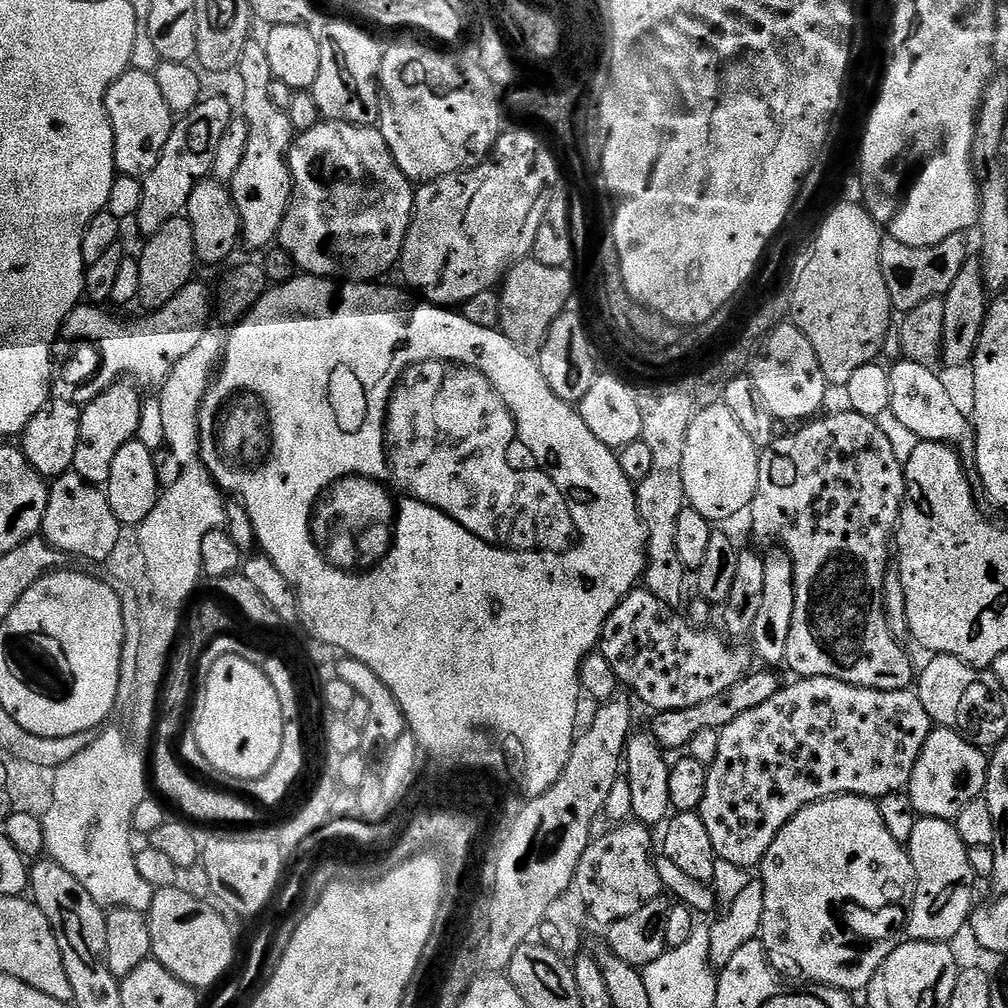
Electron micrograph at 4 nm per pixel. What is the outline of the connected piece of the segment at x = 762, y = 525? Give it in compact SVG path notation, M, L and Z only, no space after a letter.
M851 410L836 412L833 416L821 415L811 422L805 423L797 432L789 436L777 435L770 447L760 453L760 469L758 470L758 490L752 499L750 517L752 516L752 532L758 539L764 540L773 536L779 542L794 566L794 582L796 597L794 598L794 622L790 622L790 642L786 642L786 658L784 664L793 672L793 677L834 678L843 684L852 684L856 688L873 688L879 692L902 692L913 683L914 668L908 661L906 653L900 649L898 641L892 637L892 628L888 625L888 612L884 609L884 575L890 568L890 545L900 519L900 506L904 503L904 465L900 464L889 439L876 425L875 419L863 416Z

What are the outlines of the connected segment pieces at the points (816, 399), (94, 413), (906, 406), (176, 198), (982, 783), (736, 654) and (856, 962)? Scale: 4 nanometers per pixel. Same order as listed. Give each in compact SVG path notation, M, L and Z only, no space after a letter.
M791 322L780 324L769 333L751 363L750 374L754 378L754 386L758 386L758 394L762 394L762 402L766 402L770 414L780 422L811 421L821 411L819 408L830 391L822 366L818 366L818 354L814 354L814 346L810 346L810 338L806 338L806 334Z
M121 378L115 384L111 384L105 392L99 392L97 396L91 397L87 401L89 404L80 408L80 441L78 450L74 454L72 471L77 472L87 484L107 485L110 478L110 466L114 463L114 457L118 455L118 450L122 450L122 446L126 446L126 442L137 439L139 432L136 431L140 428L139 391L141 392L141 389L135 383Z
M901 358L888 368L890 374L890 409L919 441L949 444L960 454L960 463L968 477L976 476L976 430L969 413L960 409L950 389L944 385L935 367Z
M205 95L194 110L179 117L170 130L170 138L166 138L166 146L162 146L162 158L158 158L158 166L143 177L142 206L138 206L134 224L144 231L145 237L153 236L158 229L166 226L174 217L181 215L190 202L190 194L194 194L194 186L212 176L214 150L218 150L218 141L226 126L234 118L232 104L224 96Z
M933 727L918 762L912 767L912 778L906 785L917 817L933 816L939 820L952 820L962 810L962 806L983 797L988 781L988 762L989 757L981 749L954 730Z
M637 586L631 592L626 594L626 598L622 598L618 602L618 606L614 606L614 610L610 614L610 618L606 618L606 626L600 635L600 642L598 651L604 655L606 662L610 662L614 674L619 678L621 685L625 689L629 688L642 703L648 708L653 708L653 713L659 714L662 712L673 712L674 710L686 710L690 706L698 706L698 702L706 702L709 698L715 698L718 694L722 694L722 690L730 690L730 686L734 686L734 682L738 682L749 671L750 665L748 660L733 646L719 631L714 630L704 631L702 629L695 629L683 615L675 616L673 609L667 604L663 604L658 598L654 598L654 594L650 594L648 589L643 586Z
M831 796L828 800L819 800L817 804L806 806L774 838L770 850L766 850L763 860L758 865L759 879L764 882L766 890L766 914L762 914L762 926L759 939L764 943L768 955L768 962L777 973L785 977L808 980L812 984L827 984L830 988L839 988L849 994L867 989L868 983L874 978L878 966L886 962L891 952L902 943L908 927L908 913L912 910L912 903L916 897L916 871L912 859L908 857L908 849L900 844L886 830L886 822L882 822L880 805L877 801L869 800L866 796Z

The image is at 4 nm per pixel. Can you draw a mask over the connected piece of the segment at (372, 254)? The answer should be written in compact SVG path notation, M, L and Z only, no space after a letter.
M324 120L310 130L299 133L293 139L286 159L288 168L292 171L292 201L288 203L288 213L284 216L284 221L280 227L278 244L281 244L288 251L289 258L300 267L301 273L325 278L347 278L352 282L372 282L380 278L376 276L397 267L400 252L404 249L404 239L409 226L412 224L414 185L411 180L406 178L406 174L402 174L402 170L398 170L398 166L394 162L394 154L390 154L390 146L386 146L386 138L382 138L379 127Z

